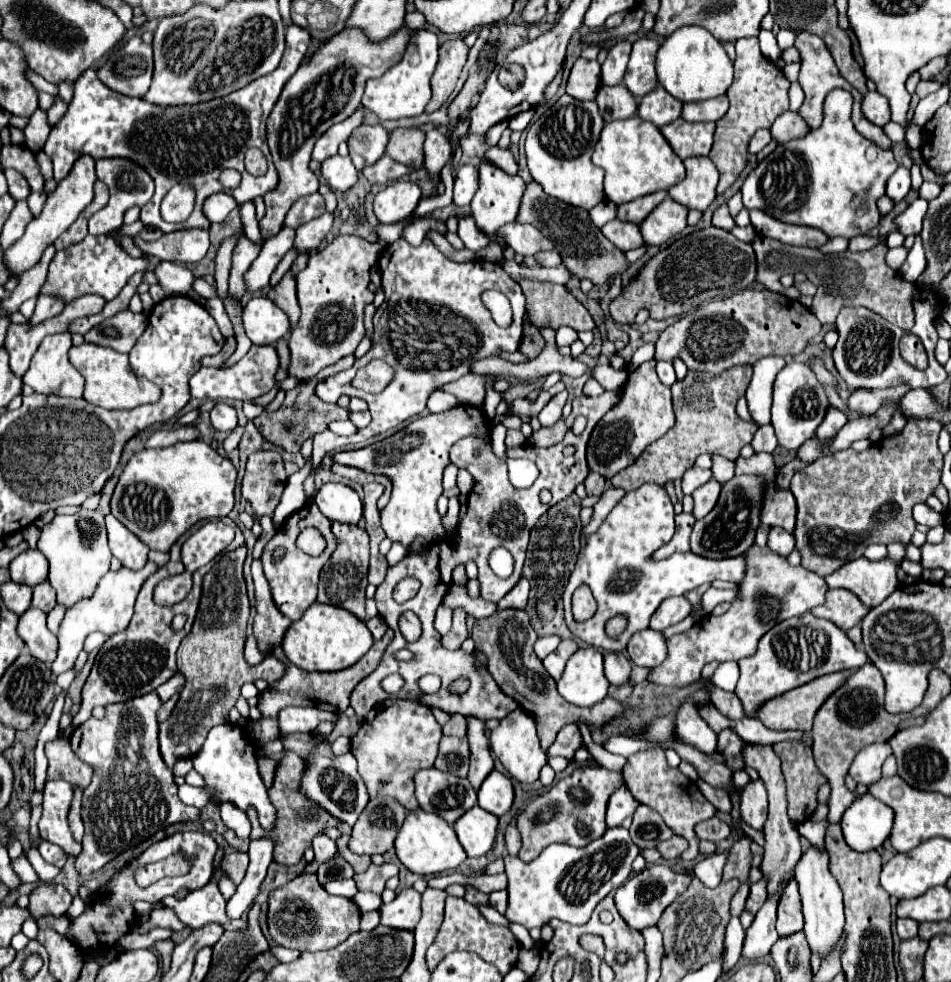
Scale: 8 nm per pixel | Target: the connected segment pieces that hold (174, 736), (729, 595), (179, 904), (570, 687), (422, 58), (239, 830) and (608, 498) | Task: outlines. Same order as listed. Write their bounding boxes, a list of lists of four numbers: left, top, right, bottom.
[[158,547,286,769],[698,587,736,615],[166,879,247,931],[558,647,608,707],[362,31,438,121],[220,803,250,835],[582,487,626,545]]

